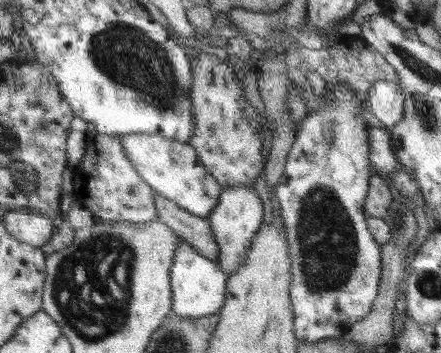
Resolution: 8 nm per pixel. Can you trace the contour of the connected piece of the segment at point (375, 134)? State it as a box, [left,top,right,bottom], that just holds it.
[369,128,400,174]

